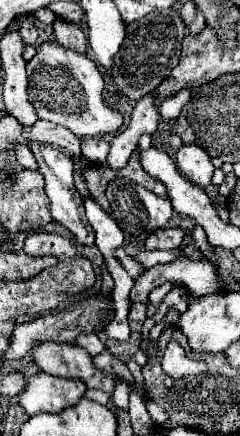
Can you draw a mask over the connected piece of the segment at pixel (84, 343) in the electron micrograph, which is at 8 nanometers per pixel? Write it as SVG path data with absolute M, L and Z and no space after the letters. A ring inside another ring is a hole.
M81 334L81 336L77 338L77 344L79 344L81 348L85 348L91 356L97 356L97 354L101 354L101 352L105 350L105 344L99 340L97 334Z

